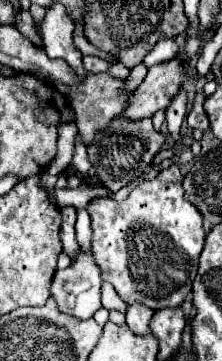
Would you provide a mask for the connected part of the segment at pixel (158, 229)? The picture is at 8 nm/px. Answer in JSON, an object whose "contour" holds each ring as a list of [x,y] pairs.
{"contour":[[[180,167],[162,169],[152,181],[136,187],[124,201],[110,197],[92,199],[88,213],[94,229],[92,255],[102,271],[102,279],[112,283],[128,305],[142,303],[152,311],[180,307],[192,291],[206,237],[200,211],[184,197]]]}

